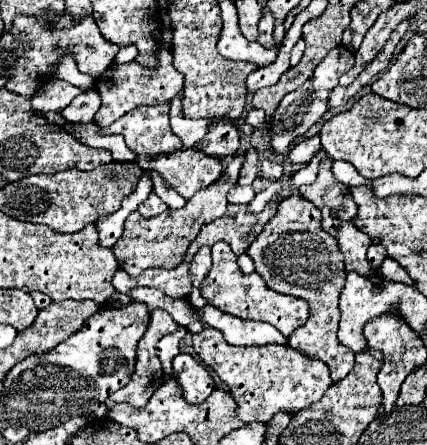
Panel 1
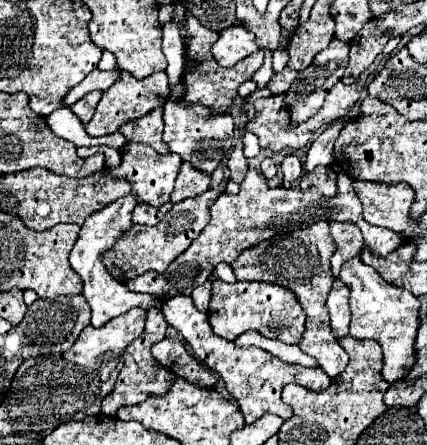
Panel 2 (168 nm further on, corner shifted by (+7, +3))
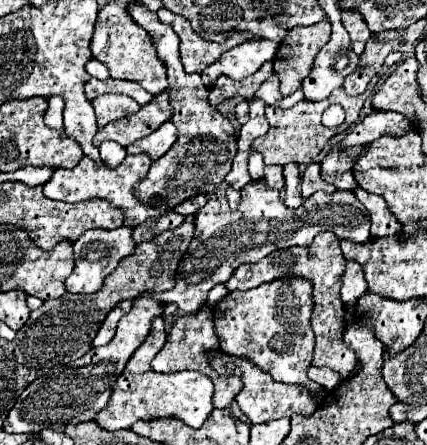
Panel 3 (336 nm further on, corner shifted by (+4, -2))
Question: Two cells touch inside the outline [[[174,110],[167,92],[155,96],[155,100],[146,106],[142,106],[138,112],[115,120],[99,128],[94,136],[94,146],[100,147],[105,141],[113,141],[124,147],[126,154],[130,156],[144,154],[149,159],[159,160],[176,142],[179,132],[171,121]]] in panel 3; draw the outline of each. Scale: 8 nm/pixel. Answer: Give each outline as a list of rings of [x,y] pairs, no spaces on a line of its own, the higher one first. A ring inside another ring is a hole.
[[[167,92],[155,96],[155,100],[142,106],[138,112],[115,120],[99,128],[94,136],[94,146],[100,147],[105,141],[113,141],[127,148],[130,144],[151,135],[162,124],[171,121],[174,110]]]
[[[172,121],[162,124],[151,135],[138,140],[136,143],[130,144],[126,150],[126,154],[130,156],[144,154],[149,159],[159,160],[174,145],[178,138],[179,132]]]

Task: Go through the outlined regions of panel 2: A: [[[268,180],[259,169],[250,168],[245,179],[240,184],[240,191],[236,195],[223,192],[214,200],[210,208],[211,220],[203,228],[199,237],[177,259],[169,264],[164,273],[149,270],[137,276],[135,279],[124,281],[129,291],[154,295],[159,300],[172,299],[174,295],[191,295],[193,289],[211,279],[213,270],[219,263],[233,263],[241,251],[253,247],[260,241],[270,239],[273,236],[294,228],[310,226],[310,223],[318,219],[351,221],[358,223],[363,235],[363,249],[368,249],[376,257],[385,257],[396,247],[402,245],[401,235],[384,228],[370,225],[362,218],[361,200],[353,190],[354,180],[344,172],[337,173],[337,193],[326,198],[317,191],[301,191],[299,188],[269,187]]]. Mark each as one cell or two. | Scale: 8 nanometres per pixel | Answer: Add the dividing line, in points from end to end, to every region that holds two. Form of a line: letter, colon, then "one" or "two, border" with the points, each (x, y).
A: one

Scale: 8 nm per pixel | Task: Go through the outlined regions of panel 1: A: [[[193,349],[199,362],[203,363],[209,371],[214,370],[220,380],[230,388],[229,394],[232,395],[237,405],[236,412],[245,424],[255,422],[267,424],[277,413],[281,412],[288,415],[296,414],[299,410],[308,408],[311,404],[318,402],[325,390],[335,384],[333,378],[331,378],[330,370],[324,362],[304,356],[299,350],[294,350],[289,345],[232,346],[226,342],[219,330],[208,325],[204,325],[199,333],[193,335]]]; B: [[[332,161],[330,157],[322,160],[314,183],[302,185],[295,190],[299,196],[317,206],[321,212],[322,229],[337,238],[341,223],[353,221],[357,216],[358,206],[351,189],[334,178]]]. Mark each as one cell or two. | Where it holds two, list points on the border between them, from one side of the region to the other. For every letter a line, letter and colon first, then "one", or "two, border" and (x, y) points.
A: one
B: one

